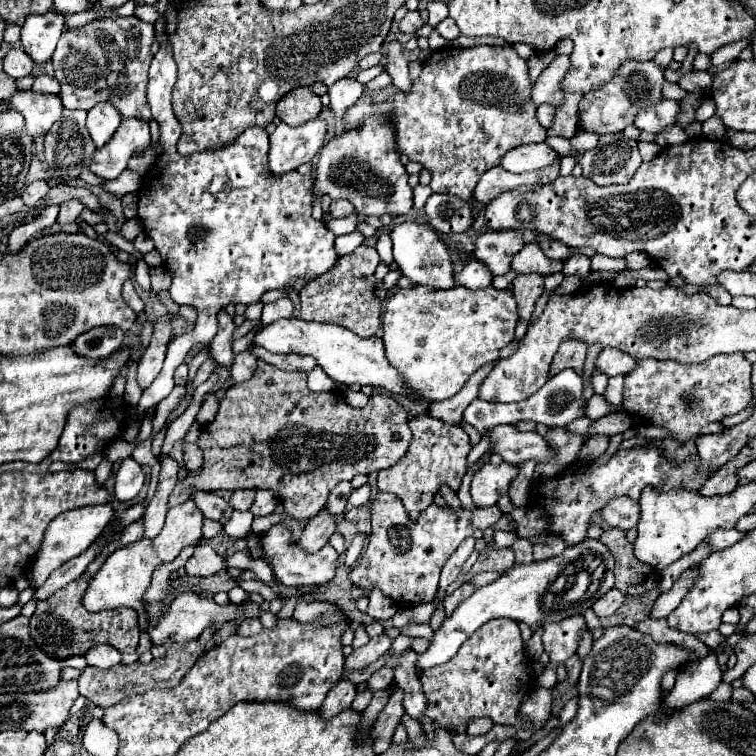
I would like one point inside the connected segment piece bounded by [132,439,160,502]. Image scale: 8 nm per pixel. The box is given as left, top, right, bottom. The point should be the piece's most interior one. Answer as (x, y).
(142, 453)

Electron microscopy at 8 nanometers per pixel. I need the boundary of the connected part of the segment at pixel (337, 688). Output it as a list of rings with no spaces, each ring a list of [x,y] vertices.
[[[345,679],[337,681],[337,685],[333,685],[333,689],[329,689],[325,697],[325,703],[321,707],[321,717],[335,717],[343,709],[349,709],[355,695],[357,695],[355,683],[345,681]]]

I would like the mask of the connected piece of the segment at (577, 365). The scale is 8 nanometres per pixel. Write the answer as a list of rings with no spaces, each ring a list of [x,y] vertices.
[[[571,337],[565,339],[565,341],[561,341],[561,345],[557,349],[557,355],[553,357],[549,375],[553,377],[553,375],[557,375],[559,371],[563,371],[567,367],[575,369],[581,375],[585,353],[587,353],[587,345],[583,341],[577,341],[577,339],[571,339]]]

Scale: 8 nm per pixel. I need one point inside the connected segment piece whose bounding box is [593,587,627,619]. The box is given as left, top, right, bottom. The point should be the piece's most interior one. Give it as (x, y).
(612, 600)

